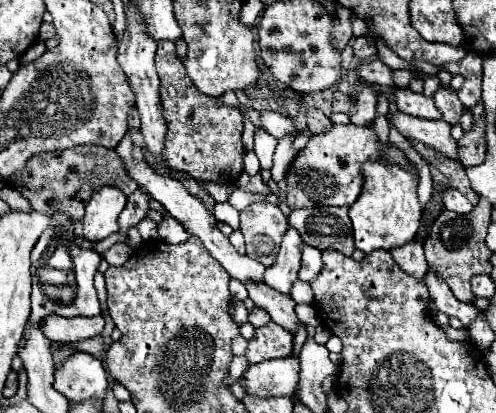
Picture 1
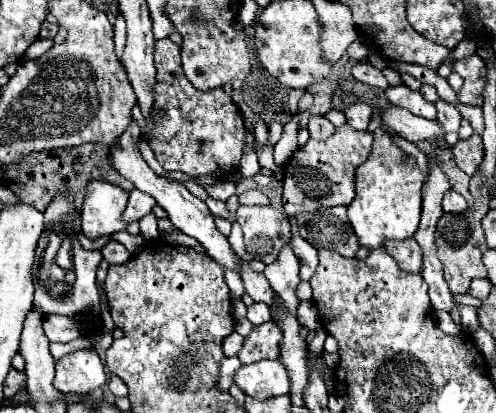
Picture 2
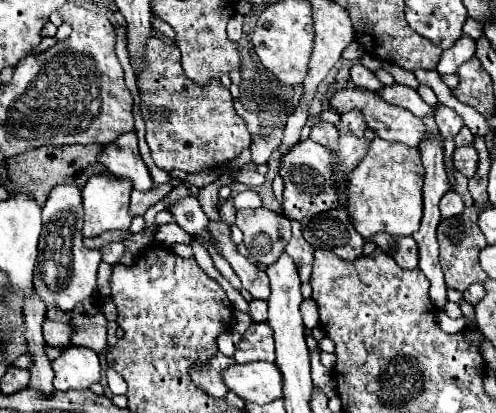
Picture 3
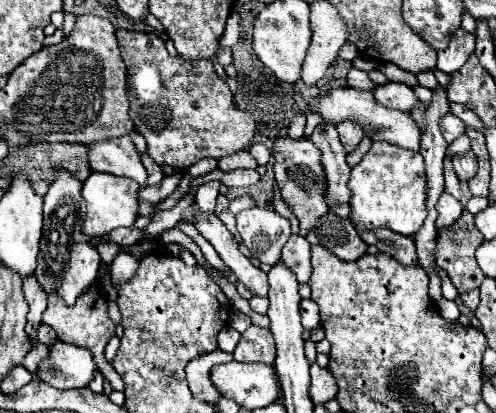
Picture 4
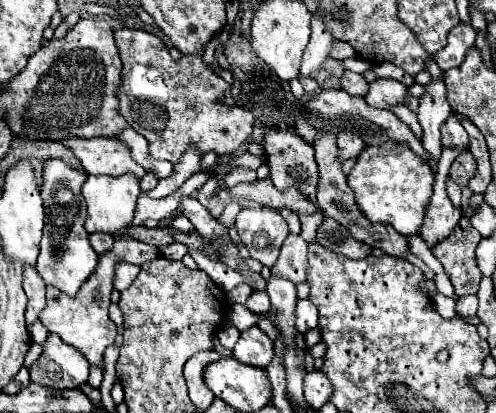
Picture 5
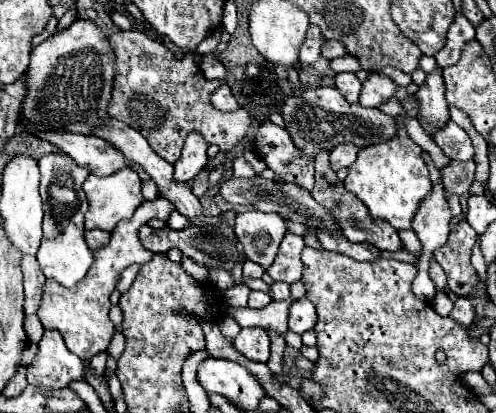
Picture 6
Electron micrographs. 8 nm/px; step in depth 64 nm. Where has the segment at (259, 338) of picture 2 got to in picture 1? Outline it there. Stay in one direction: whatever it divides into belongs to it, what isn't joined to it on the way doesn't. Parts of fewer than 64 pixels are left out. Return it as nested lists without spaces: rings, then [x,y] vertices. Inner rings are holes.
[[[268,322],[264,328],[256,328],[254,336],[248,340],[246,360],[250,364],[258,364],[272,358],[286,358],[292,352],[294,336],[282,326]]]

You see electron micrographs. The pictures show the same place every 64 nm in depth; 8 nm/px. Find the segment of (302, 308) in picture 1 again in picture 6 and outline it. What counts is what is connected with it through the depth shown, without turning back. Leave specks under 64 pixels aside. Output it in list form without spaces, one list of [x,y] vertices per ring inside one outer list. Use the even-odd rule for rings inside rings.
[[[308,298],[294,300],[290,306],[290,316],[288,316],[288,328],[296,334],[304,334],[312,330],[316,324],[316,310],[314,304]]]

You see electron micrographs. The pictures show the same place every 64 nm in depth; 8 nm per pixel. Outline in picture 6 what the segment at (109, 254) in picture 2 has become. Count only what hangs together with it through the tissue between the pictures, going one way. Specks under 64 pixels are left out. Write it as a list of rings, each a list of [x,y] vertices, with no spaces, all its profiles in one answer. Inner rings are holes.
[[[94,228],[94,230],[86,230],[86,232],[84,232],[84,240],[86,240],[88,248],[96,250],[96,248],[104,246],[104,244],[110,240],[110,236],[108,236],[108,232],[100,232],[100,230]]]

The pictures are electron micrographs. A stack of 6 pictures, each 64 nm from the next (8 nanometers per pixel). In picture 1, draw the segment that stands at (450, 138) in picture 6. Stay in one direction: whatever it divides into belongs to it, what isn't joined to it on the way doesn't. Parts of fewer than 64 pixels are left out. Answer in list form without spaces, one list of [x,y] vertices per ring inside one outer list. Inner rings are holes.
[[[440,88],[434,96],[434,102],[436,102],[436,108],[442,112],[442,120],[446,120],[450,126],[454,126],[460,120],[464,106],[456,98],[454,90],[442,90]]]

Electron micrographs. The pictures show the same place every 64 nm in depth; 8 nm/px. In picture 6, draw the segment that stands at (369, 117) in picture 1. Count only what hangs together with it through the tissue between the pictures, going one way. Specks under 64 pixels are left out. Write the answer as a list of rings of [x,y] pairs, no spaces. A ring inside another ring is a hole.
[[[338,144],[334,148],[334,152],[330,154],[330,168],[332,170],[340,170],[340,168],[348,168],[354,160],[356,160],[358,148],[352,144]]]

